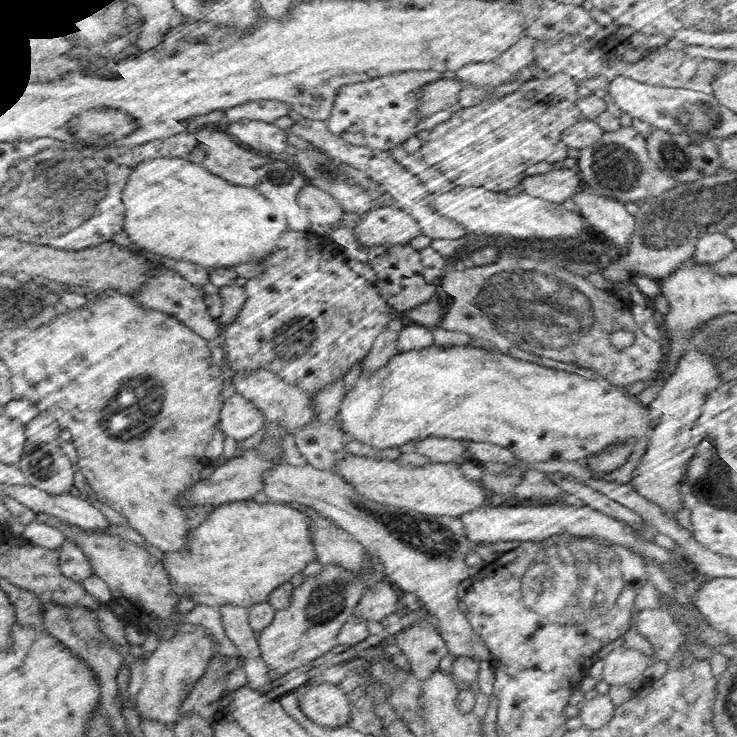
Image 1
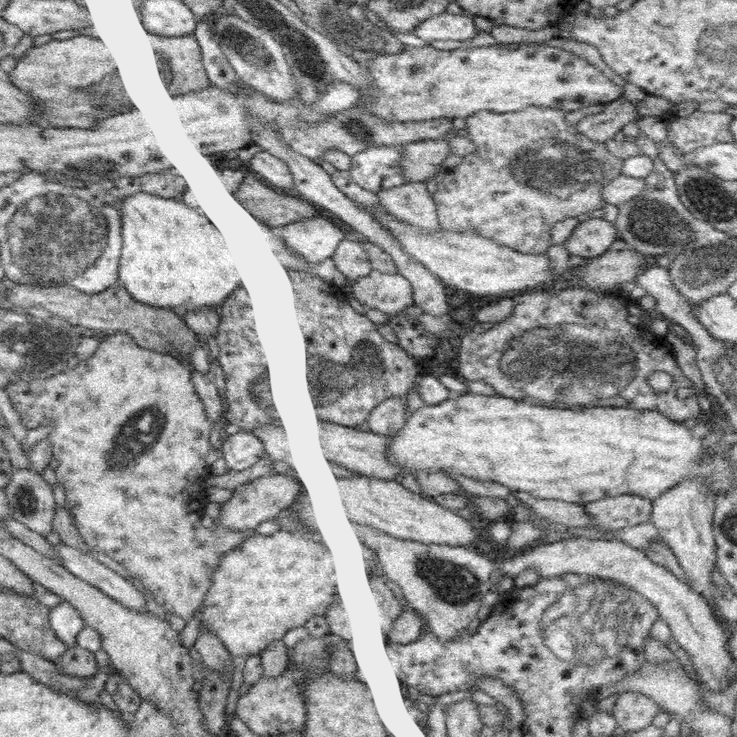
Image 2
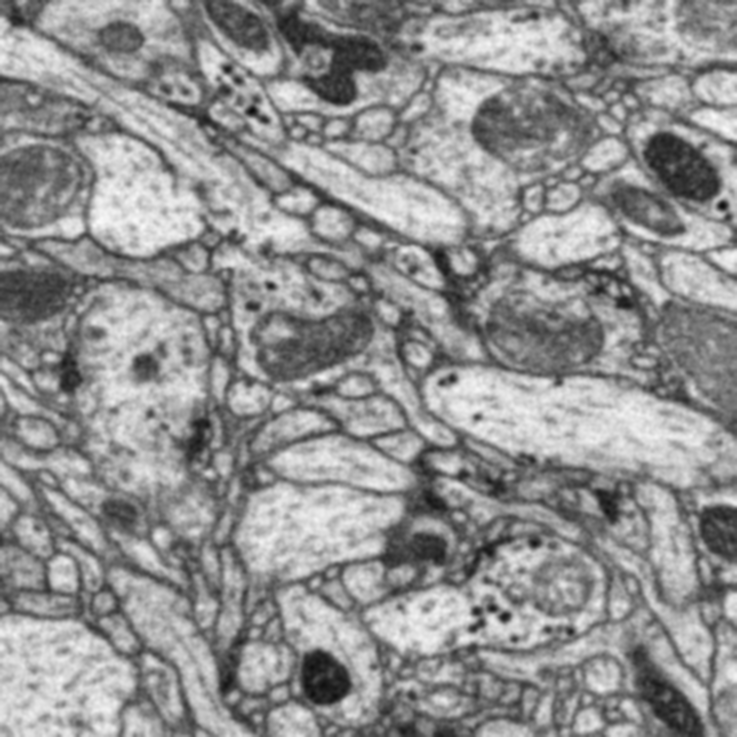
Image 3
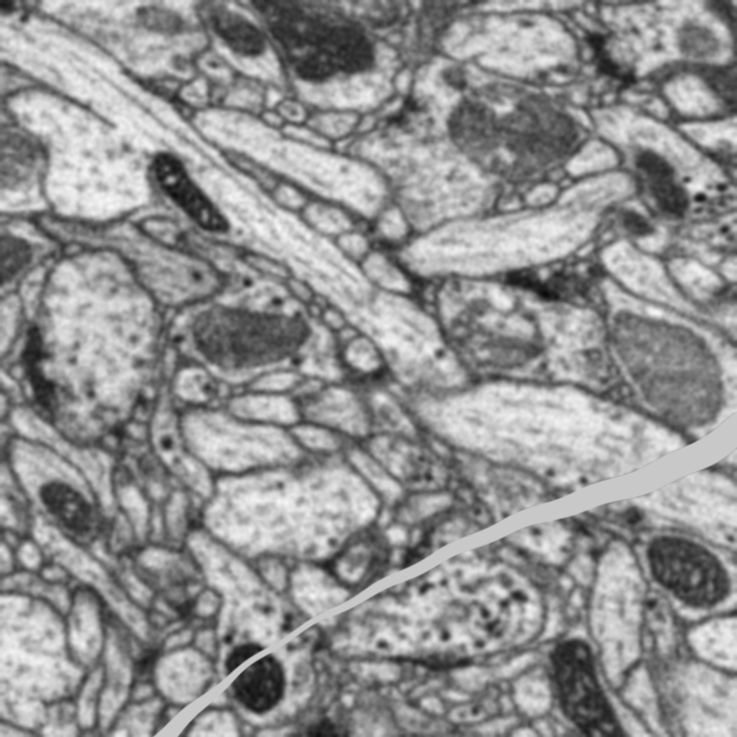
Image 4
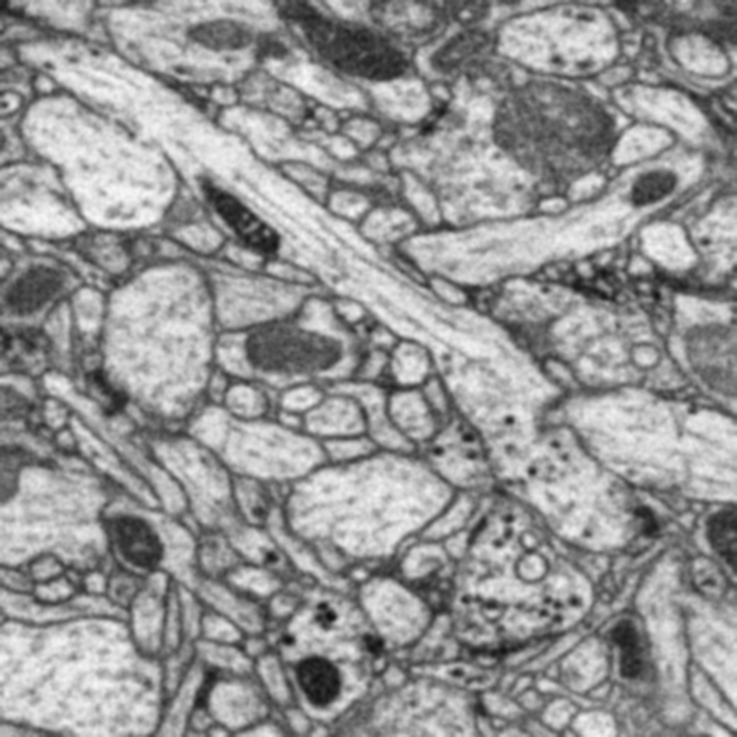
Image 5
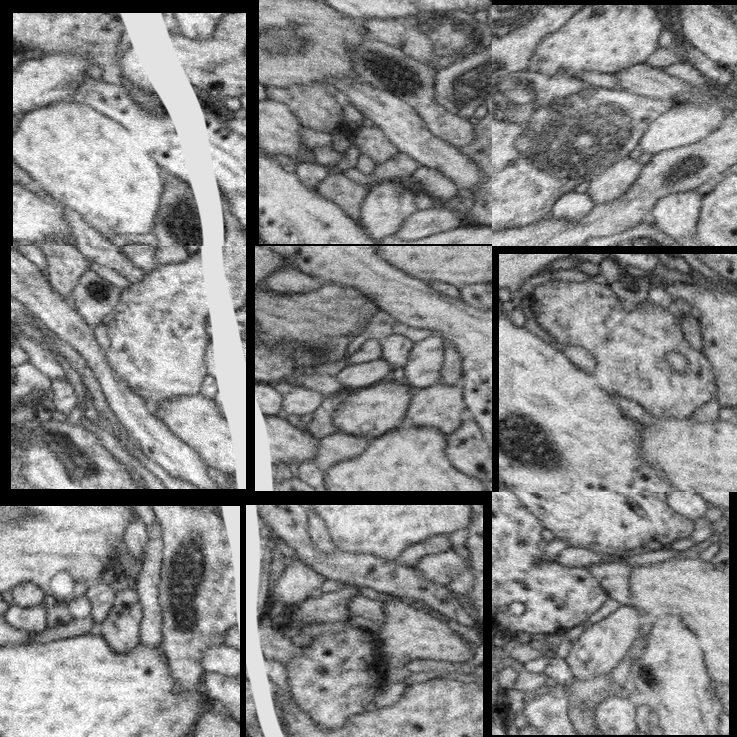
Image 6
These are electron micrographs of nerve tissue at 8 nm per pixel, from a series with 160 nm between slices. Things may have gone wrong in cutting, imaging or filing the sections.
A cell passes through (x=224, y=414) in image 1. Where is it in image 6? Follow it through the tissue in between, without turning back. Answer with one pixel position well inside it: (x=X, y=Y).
(x=265, y=400)

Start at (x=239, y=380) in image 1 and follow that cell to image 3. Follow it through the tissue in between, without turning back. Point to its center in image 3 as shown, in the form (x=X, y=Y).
(x=376, y=415)

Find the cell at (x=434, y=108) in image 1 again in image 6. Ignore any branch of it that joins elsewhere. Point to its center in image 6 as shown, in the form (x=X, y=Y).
(x=371, y=141)

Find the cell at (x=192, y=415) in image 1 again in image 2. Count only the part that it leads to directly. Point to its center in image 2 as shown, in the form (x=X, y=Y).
(x=143, y=515)

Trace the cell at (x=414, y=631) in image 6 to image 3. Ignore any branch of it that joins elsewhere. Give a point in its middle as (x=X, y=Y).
(x=365, y=581)

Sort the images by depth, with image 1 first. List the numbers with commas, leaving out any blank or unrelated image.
1, 2, 3, 4, 5, 6

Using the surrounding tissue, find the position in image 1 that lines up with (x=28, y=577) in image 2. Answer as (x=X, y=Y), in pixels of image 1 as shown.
(x=42, y=529)

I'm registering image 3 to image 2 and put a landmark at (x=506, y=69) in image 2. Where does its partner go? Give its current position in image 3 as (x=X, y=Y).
(x=479, y=29)

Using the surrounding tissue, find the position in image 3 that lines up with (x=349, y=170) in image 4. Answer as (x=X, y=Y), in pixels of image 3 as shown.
(x=378, y=176)

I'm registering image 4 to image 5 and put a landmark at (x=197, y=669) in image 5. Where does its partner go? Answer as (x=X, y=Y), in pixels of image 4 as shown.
(x=133, y=652)

